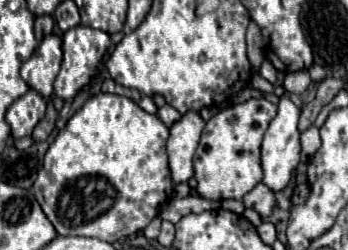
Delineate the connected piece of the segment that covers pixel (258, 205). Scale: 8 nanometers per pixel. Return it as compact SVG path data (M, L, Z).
M260 183L258 187L254 187L250 193L244 195L244 205L254 209L262 219L268 217L272 213L272 209L276 207L276 195L264 185Z

